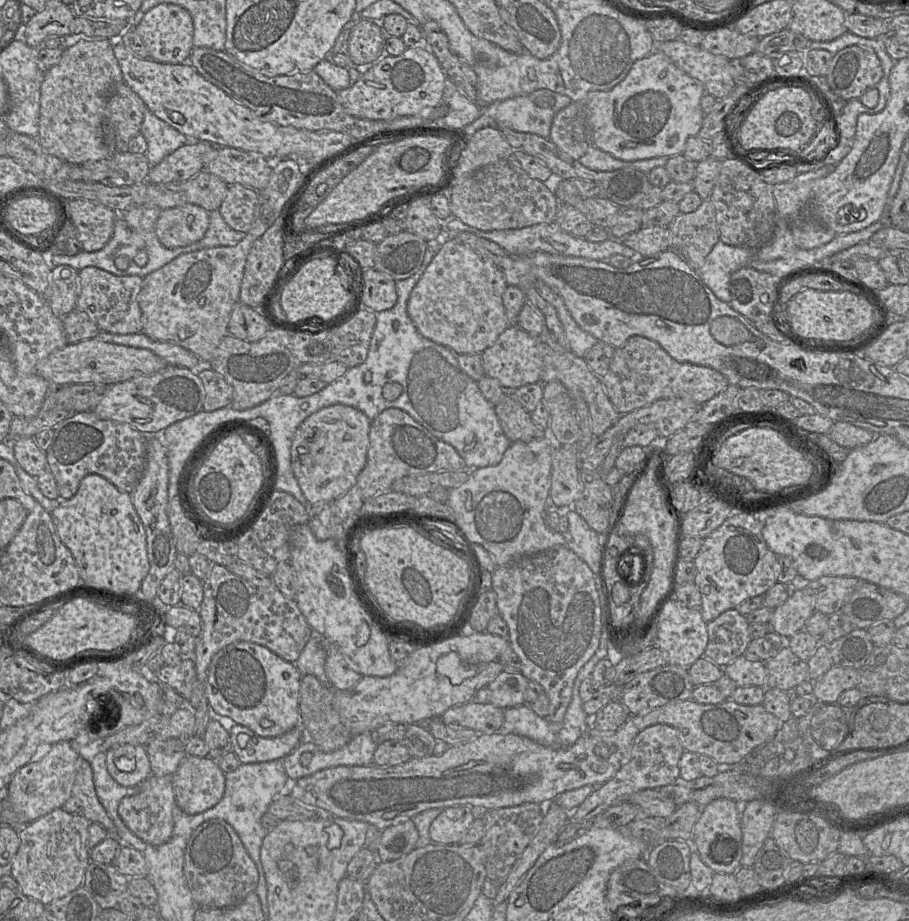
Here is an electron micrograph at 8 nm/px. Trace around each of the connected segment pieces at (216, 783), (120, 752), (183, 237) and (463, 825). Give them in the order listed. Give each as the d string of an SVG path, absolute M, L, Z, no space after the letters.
M186 756L171 781L176 806L189 815L212 808L225 791L225 773L210 757Z
M123 744L106 751L106 767L121 786L140 786L151 776L151 764L144 745Z
M187 204L162 210L155 225L155 232L164 247L173 249L201 240L209 223L207 210L195 204Z
M469 806L443 809L430 825L431 842L445 845L458 844L476 817L476 809Z

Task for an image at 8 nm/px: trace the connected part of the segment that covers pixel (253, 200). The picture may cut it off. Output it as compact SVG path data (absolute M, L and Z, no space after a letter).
M231 184L218 210L232 229L247 233L254 220L257 201L258 191L241 184Z

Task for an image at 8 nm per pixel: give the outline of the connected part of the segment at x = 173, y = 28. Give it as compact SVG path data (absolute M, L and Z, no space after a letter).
M172 3L158 4L145 14L139 14L135 26L147 47L150 59L169 64L188 62L194 48L194 25L191 14L185 8Z

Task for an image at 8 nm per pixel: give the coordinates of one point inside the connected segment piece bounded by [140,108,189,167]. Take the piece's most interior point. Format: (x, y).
(162, 139)

